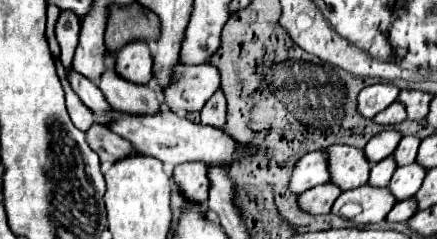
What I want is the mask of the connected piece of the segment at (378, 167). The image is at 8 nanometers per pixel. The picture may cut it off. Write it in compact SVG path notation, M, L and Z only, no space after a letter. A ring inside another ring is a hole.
M386 157L382 159L380 163L376 163L372 169L370 169L370 179L368 179L368 185L372 187L386 187L392 173L396 169L396 163L392 157Z

